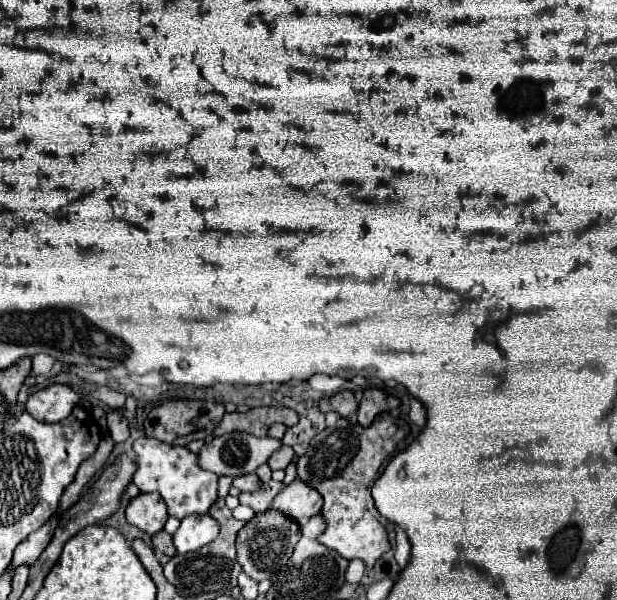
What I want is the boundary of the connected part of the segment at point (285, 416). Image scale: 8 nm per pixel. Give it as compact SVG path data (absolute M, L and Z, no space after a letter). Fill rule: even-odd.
M257 407L247 413L227 413L221 421L221 425L215 429L215 435L233 433L233 431L245 431L251 435L265 437L269 427L273 423L283 423L287 427L293 427L299 421L297 413L287 407Z

